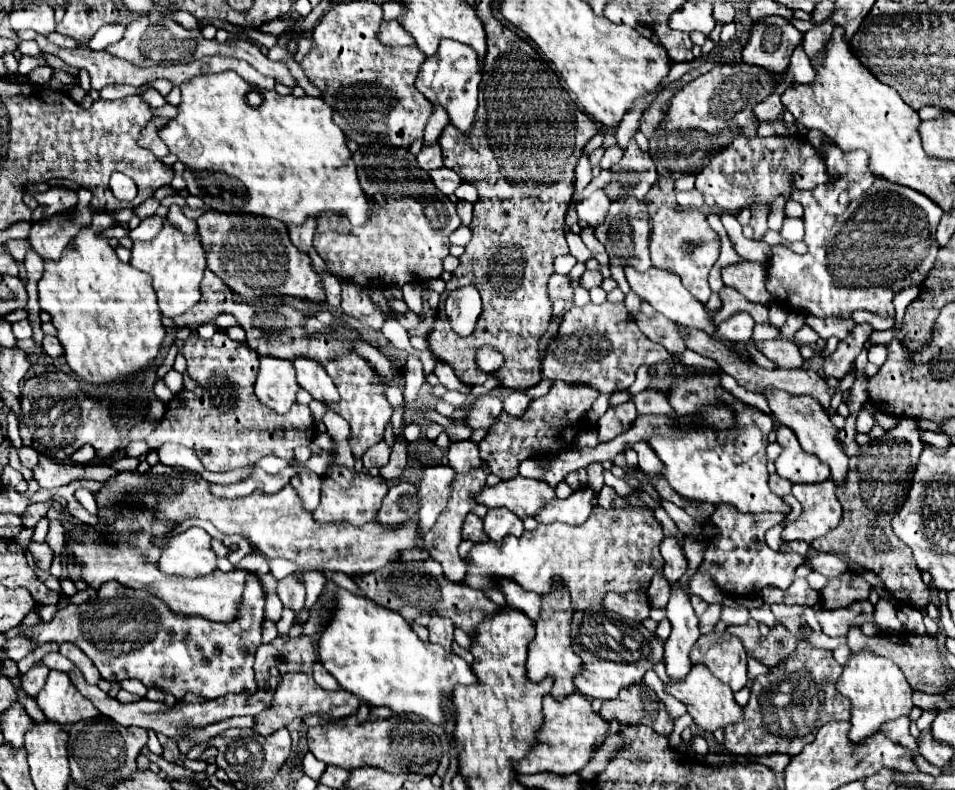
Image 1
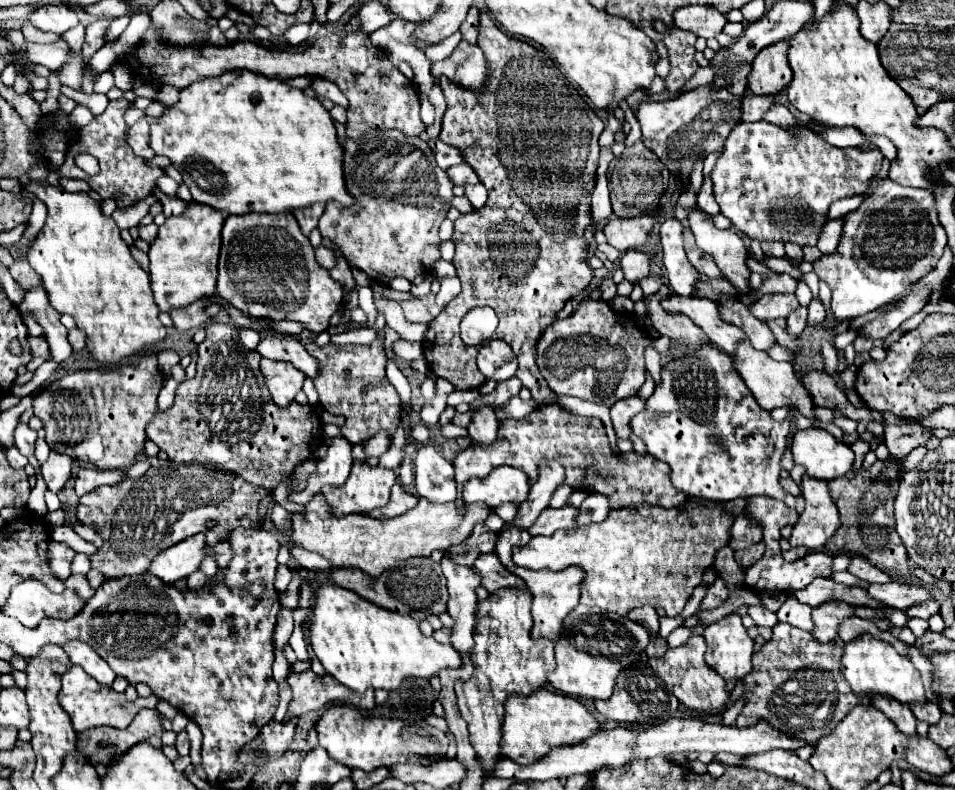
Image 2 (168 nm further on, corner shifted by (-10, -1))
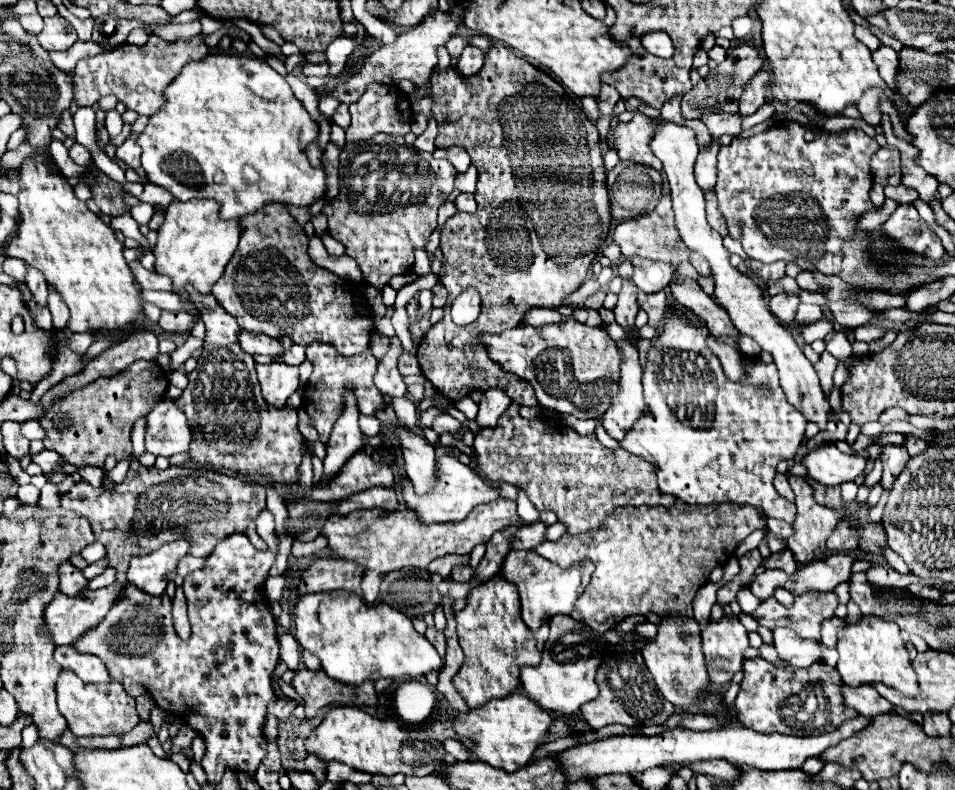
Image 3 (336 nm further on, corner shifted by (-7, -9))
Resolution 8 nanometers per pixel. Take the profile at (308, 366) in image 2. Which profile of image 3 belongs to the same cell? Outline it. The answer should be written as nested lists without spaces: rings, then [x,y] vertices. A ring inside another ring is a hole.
[[[239,332],[239,340],[241,340],[241,348],[249,354],[267,354],[271,358],[279,358],[285,350],[283,344],[277,338],[265,336],[265,334],[253,334],[253,332]]]

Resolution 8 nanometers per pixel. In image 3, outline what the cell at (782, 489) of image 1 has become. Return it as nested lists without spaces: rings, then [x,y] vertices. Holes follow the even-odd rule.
[[[777,474],[777,476],[775,476],[775,490],[777,490],[783,498],[787,498],[789,502],[795,500],[795,494],[793,494],[793,490],[791,490],[785,474]]]

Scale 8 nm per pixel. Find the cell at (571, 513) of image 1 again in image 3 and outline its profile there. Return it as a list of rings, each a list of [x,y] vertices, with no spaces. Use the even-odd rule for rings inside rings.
[[[541,520],[531,522],[531,524],[523,524],[519,528],[519,532],[515,534],[511,548],[533,550],[533,548],[537,548],[539,544],[545,542],[545,532],[547,532],[547,526]]]

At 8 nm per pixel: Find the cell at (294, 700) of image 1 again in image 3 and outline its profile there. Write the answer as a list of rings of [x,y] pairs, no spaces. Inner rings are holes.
[[[307,668],[297,670],[291,686],[301,696],[305,704],[305,716],[313,718],[323,706],[343,704],[343,706],[375,706],[377,694],[373,684],[363,684],[361,688],[345,688],[337,680],[329,680],[325,672],[311,672]]]

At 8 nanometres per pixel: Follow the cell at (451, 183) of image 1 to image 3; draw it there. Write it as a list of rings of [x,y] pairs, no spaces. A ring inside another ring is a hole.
[[[471,164],[467,172],[457,174],[455,178],[455,188],[459,192],[475,192],[475,184],[477,184],[477,168]]]

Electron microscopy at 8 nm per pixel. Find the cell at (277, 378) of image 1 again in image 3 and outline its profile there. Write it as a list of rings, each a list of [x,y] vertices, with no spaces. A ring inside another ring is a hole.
[[[285,362],[257,364],[257,376],[263,398],[275,408],[285,408],[287,398],[299,388],[297,366],[289,366]]]

